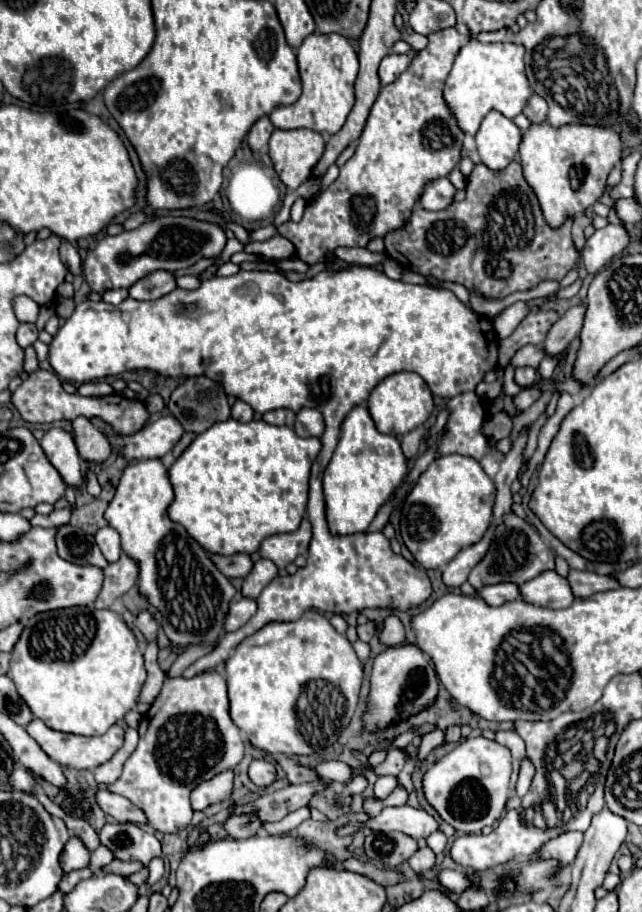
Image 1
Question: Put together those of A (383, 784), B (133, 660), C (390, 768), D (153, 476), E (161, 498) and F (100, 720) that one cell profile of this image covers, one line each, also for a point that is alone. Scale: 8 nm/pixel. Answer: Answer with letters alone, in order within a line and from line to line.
A
B F
C
D E

